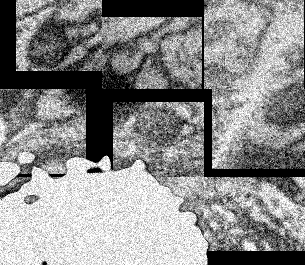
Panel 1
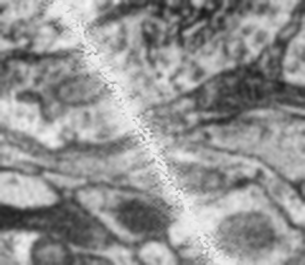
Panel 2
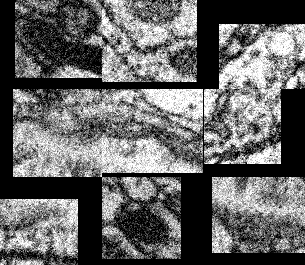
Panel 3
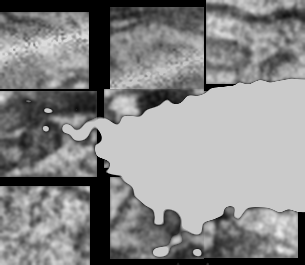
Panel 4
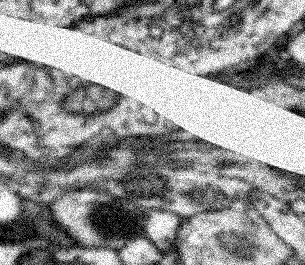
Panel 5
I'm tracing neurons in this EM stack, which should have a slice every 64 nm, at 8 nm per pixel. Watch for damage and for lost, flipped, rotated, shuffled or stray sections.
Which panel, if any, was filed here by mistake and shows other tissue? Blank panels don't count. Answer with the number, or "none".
none

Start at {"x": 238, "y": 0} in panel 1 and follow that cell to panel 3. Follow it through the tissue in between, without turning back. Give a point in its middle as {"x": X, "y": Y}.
{"x": 155, "y": 6}

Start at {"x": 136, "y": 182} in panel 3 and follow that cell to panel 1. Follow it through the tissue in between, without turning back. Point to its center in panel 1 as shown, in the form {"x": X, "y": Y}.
{"x": 124, "y": 62}

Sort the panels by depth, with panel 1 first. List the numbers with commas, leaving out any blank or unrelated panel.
1, 5, 4, 2, 3

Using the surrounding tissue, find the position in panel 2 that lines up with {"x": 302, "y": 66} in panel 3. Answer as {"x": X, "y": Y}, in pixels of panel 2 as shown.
{"x": 211, "y": 29}

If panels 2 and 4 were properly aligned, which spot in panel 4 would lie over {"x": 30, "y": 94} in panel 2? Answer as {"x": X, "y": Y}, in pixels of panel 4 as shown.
{"x": 282, "y": 56}

